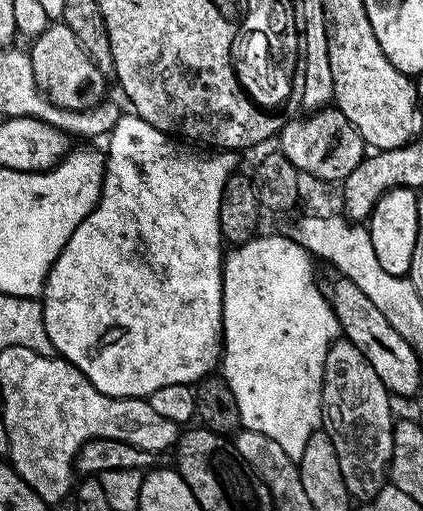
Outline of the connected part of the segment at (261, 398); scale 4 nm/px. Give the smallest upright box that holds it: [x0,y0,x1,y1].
[219,234,341,462]

